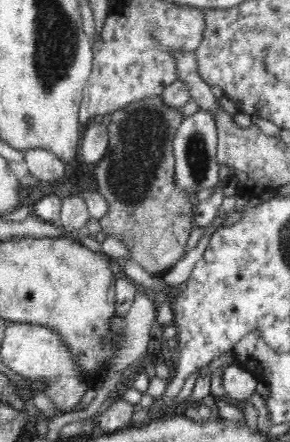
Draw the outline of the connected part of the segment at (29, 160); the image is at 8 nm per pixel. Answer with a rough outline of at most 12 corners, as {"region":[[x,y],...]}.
{"region":[[43,148],[25,150],[24,160],[40,181],[58,181],[68,167]]}

